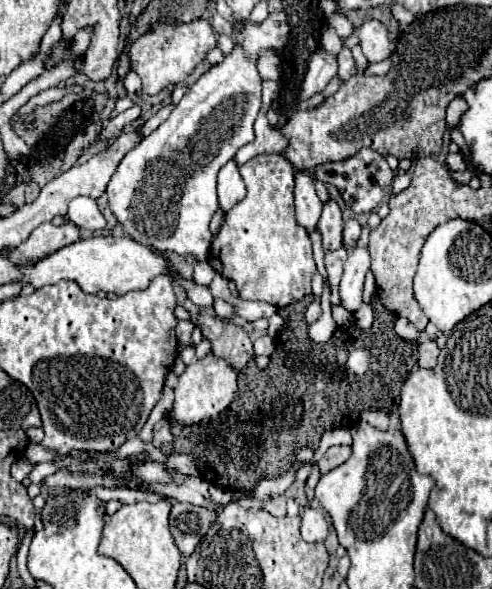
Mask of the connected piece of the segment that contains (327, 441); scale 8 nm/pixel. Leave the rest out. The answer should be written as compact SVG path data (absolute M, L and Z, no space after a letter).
M342 427L328 430L324 433L322 441L320 441L320 447L316 449L316 457L314 461L318 459L318 455L324 455L328 447L332 445L352 445L352 435L350 435L349 429L342 429Z

